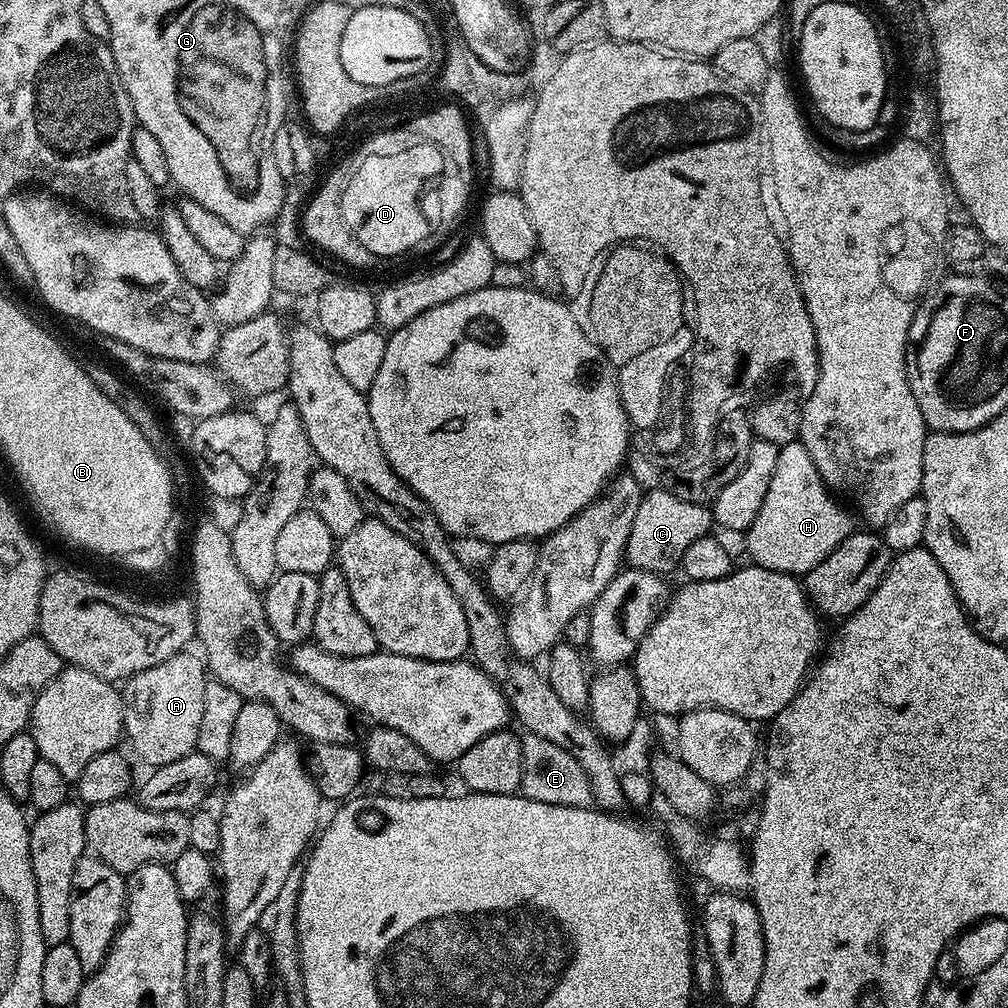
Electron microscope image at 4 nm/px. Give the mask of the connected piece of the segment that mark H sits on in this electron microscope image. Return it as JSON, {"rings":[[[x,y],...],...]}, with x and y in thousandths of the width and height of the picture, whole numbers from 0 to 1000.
{"rings":[[[793,438],[775,440],[768,474],[764,474],[752,514],[740,529],[743,557],[751,563],[798,572],[847,527],[845,512],[836,502],[815,478],[800,442]]]}

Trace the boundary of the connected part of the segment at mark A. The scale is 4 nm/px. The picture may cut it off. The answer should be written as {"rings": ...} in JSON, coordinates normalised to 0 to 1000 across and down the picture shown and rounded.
{"rings":[[[184,645],[165,653],[149,665],[141,665],[122,676],[123,730],[147,760],[177,756],[194,742],[200,717],[201,683],[204,660],[190,645]]]}

